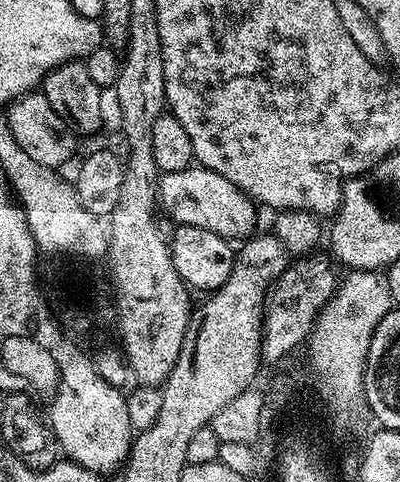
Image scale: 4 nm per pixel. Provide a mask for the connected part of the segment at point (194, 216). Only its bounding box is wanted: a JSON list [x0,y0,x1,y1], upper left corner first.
[158,166,259,242]

